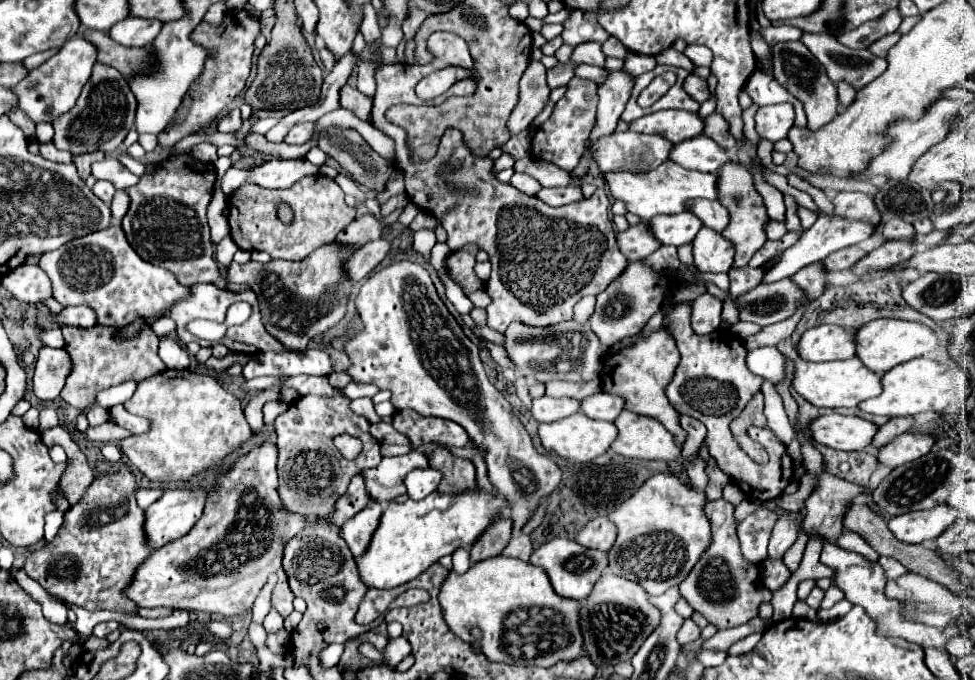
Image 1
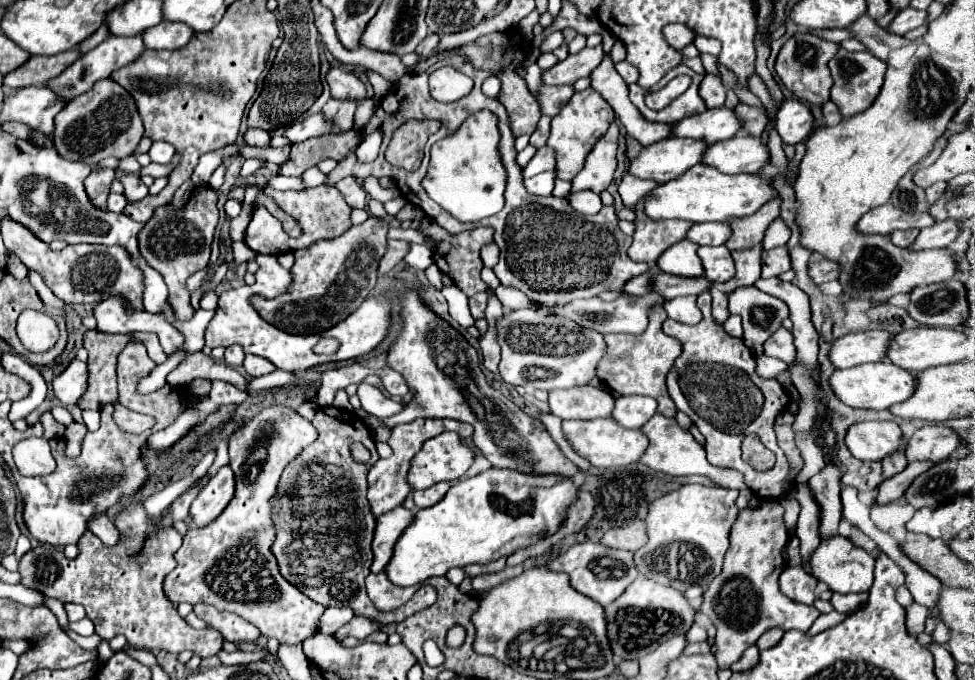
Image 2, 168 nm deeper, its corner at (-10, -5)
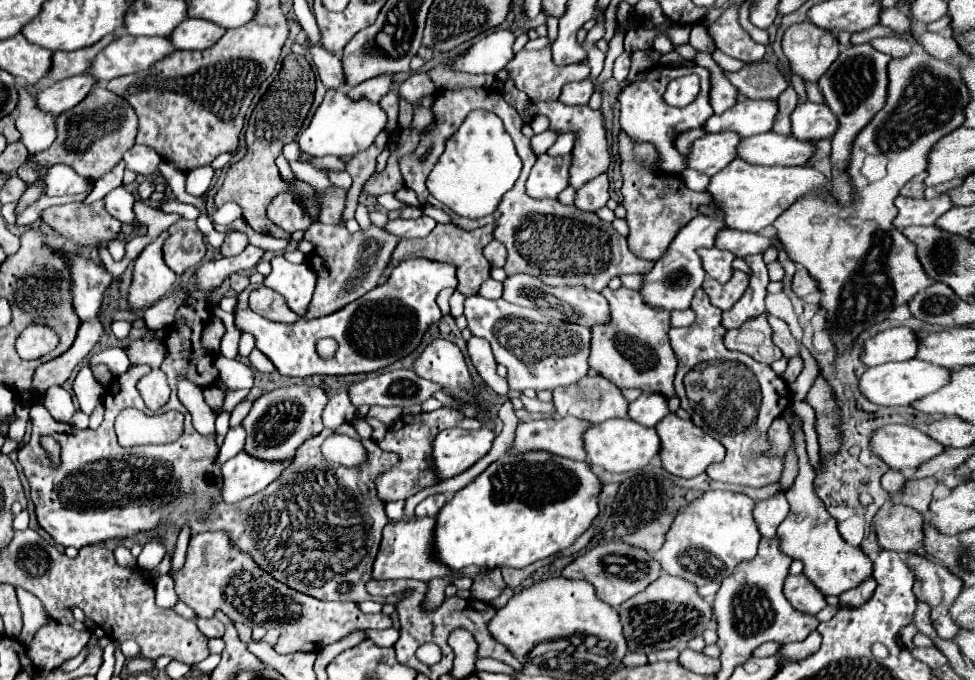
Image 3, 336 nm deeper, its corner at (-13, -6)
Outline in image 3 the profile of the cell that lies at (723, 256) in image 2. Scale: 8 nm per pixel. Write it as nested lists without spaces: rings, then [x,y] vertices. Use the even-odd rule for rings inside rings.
[[[712,247],[712,249],[698,249],[698,255],[700,255],[700,259],[702,259],[704,271],[706,271],[712,279],[716,279],[718,283],[726,283],[726,281],[732,277],[732,273],[734,273],[732,261],[736,259],[734,253],[730,253],[730,251],[720,251],[720,249]]]

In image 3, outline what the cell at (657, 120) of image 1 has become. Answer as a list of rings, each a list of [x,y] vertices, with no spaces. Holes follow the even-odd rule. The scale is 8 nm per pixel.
[[[744,101],[744,103],[736,103],[732,109],[724,111],[722,115],[714,113],[704,123],[702,129],[706,133],[732,131],[740,139],[744,139],[770,131],[776,111],[778,111],[776,101]]]

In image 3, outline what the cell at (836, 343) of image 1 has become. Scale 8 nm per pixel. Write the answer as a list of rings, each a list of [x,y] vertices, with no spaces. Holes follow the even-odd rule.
[[[896,327],[870,337],[860,351],[860,361],[866,367],[882,365],[888,361],[911,361],[916,358],[918,339],[912,329]]]

